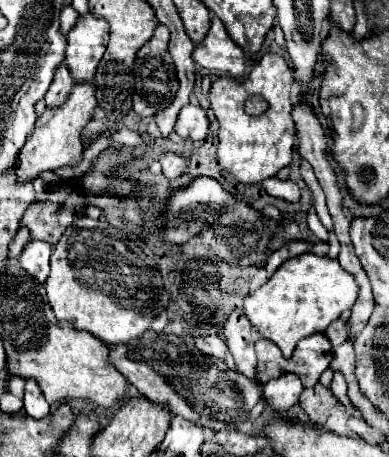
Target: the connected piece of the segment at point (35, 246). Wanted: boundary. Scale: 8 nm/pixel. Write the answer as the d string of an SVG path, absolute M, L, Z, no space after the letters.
M33 240L23 246L23 252L19 256L19 264L39 282L45 282L49 276L49 258L51 258L53 246L47 242Z

